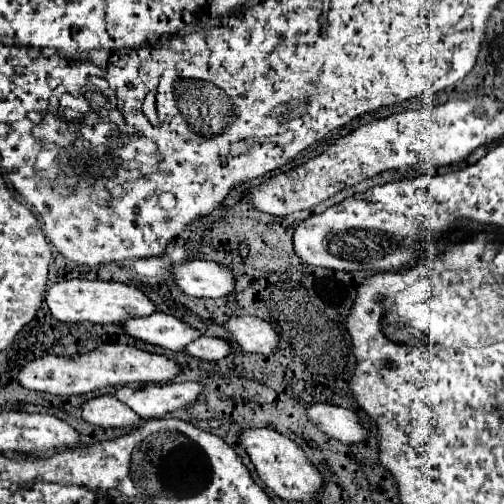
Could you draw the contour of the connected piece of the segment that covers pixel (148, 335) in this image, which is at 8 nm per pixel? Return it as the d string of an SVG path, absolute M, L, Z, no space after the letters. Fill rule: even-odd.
M154 312L150 316L126 320L122 326L124 326L126 334L130 334L142 342L162 346L166 350L184 350L186 344L190 344L192 340L202 336L190 324L182 322L176 316L164 314L164 312Z

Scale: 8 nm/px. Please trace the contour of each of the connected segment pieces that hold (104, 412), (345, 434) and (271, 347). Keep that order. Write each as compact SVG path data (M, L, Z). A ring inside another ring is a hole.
M110 394L84 402L82 418L100 428L138 428L142 422L132 408L118 402L118 398Z
M310 404L306 406L308 418L328 436L344 442L344 444L358 444L366 442L370 432L368 426L360 420L354 410L330 406L330 404Z
M232 316L228 320L228 330L242 352L262 352L272 354L280 344L280 334L274 326L256 316Z

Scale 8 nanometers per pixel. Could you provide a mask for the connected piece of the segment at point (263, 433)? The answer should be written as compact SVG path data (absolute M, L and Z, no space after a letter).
M250 428L242 436L242 444L256 466L260 480L274 490L282 500L288 502L302 502L302 500L320 500L322 494L322 474L320 470L308 460L306 452L290 438L282 436L274 428Z

